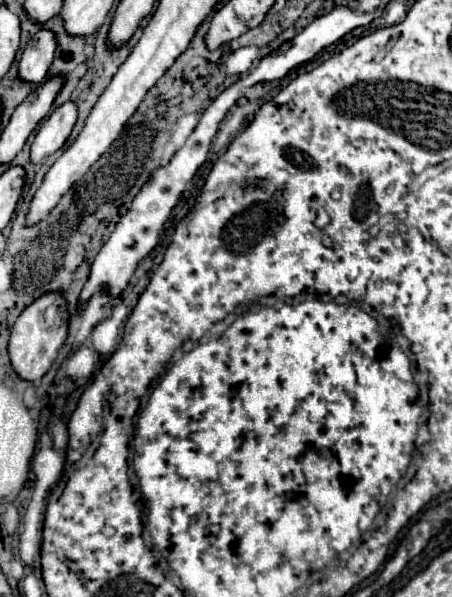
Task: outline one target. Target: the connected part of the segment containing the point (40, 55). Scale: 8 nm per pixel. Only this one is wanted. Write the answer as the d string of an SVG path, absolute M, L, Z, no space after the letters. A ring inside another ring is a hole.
M39 30L27 42L23 56L19 60L19 80L29 82L29 84L43 82L53 62L55 48L57 48L55 34L49 30Z

